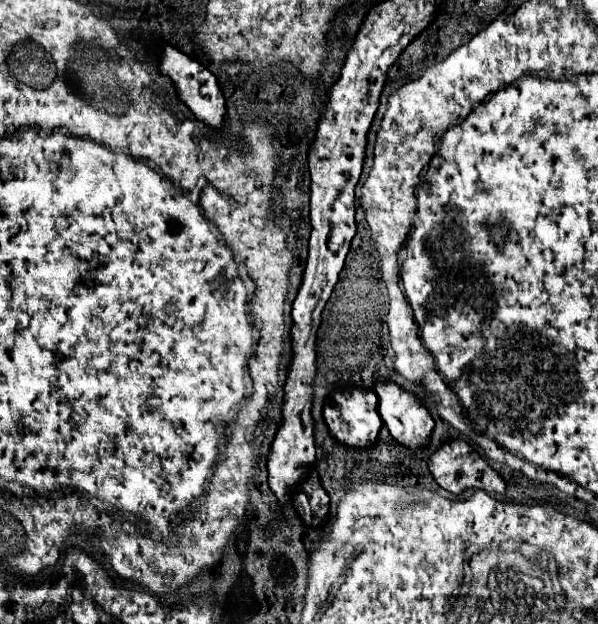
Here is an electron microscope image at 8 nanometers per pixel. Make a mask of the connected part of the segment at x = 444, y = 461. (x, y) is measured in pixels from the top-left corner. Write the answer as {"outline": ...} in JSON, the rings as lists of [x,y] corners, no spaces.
{"outline":[[[461,439],[445,443],[439,451],[435,451],[431,455],[431,459],[429,459],[429,471],[431,471],[433,479],[445,491],[449,491],[453,495],[459,495],[459,493],[463,493],[465,489],[471,489],[471,487],[479,487],[479,489],[483,489],[487,493],[505,493],[505,483],[503,483],[501,475],[495,469],[491,469],[487,465],[487,461],[473,451],[471,445],[467,445]]]}

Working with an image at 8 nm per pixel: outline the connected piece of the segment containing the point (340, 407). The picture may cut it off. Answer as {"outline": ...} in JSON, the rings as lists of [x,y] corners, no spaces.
{"outline":[[[361,389],[333,393],[325,403],[323,417],[331,431],[331,437],[335,437],[339,443],[343,443],[347,447],[355,447],[355,449],[371,449],[377,443],[379,429],[383,425],[379,413],[377,413],[377,395],[373,391],[361,391]]]}

